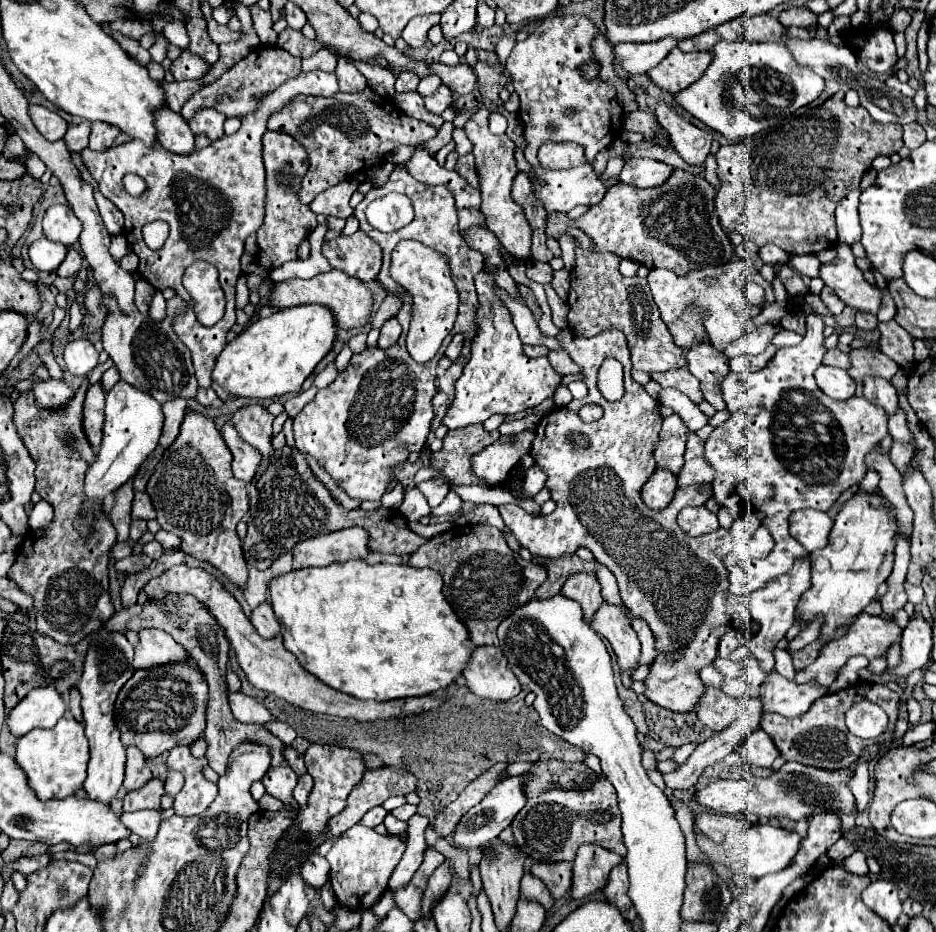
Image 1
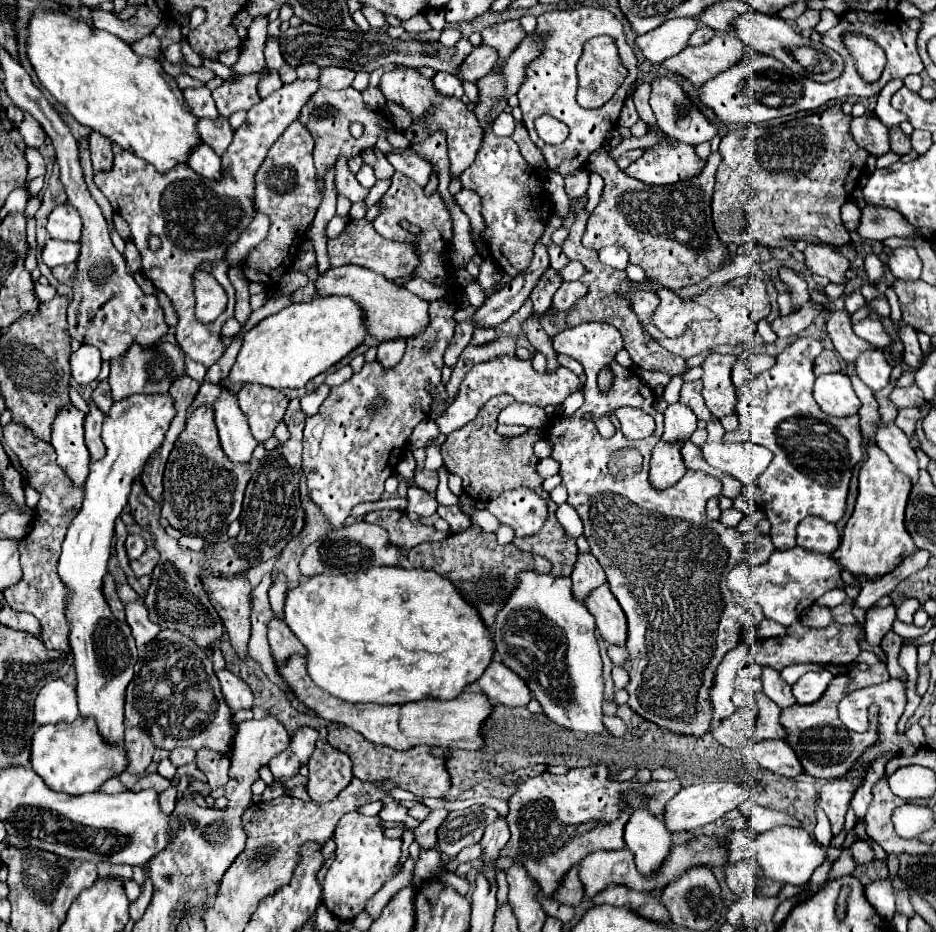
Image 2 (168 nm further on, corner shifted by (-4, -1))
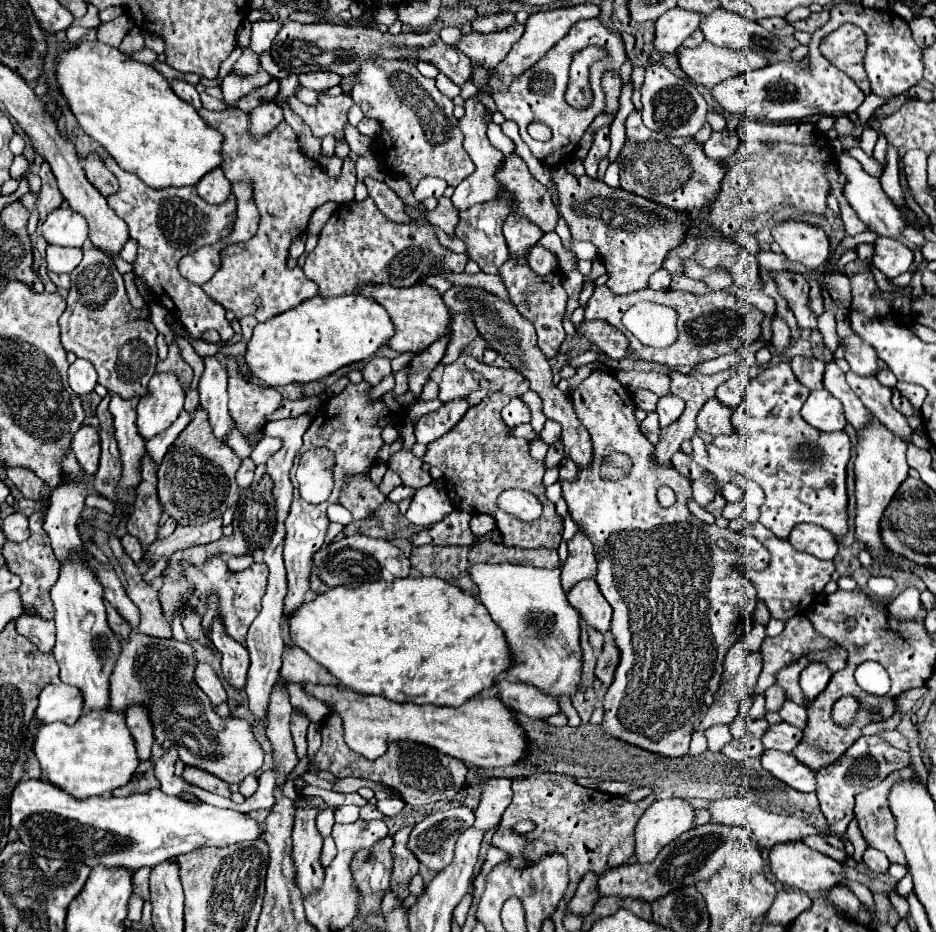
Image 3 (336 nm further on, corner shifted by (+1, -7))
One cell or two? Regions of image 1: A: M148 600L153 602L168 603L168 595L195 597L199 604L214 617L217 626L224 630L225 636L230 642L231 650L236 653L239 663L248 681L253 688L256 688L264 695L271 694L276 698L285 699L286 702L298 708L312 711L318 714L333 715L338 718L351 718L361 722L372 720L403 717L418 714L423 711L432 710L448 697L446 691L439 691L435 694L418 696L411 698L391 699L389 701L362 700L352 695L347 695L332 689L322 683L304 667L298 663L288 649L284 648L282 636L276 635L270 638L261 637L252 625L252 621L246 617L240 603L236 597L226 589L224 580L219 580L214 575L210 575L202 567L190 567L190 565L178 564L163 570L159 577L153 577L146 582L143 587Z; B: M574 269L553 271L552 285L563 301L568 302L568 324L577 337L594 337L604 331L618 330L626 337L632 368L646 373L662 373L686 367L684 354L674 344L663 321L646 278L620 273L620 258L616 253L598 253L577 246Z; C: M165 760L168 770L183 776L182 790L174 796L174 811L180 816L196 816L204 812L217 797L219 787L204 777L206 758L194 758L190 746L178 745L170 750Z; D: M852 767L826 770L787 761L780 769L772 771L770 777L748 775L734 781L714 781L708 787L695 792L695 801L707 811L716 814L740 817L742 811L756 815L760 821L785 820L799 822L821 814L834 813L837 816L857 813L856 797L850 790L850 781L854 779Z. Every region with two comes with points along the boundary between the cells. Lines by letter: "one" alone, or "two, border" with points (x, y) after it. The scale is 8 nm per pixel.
A: one
B: two, border (571, 271), (570, 286), (567, 300)
C: one
D: one

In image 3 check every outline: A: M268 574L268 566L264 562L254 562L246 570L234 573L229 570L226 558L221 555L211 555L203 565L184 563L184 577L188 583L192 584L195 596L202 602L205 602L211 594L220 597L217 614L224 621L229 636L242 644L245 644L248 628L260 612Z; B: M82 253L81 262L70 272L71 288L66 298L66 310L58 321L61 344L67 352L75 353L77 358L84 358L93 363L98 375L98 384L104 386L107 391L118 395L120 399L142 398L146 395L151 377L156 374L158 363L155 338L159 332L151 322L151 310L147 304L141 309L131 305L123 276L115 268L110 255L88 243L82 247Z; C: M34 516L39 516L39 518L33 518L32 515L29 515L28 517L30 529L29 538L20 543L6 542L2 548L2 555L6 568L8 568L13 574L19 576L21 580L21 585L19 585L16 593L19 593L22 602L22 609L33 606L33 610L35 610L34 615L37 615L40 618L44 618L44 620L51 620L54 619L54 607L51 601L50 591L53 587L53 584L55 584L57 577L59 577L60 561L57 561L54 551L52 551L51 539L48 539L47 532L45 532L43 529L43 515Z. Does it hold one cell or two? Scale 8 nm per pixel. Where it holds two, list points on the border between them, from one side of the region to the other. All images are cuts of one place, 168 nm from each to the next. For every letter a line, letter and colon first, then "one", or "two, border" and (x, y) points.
A: one
B: one
C: one

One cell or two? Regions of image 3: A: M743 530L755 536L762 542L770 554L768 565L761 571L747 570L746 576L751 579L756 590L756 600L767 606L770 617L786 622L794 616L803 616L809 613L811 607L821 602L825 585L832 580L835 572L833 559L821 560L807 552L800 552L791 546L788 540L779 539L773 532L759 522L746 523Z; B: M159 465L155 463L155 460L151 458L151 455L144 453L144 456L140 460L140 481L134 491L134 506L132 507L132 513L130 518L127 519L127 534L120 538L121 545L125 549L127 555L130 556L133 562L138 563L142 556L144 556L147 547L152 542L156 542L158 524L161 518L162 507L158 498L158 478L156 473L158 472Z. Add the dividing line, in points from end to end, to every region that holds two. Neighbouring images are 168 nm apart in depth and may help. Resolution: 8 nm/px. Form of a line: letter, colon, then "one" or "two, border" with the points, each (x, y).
A: one
B: two, border (127, 533), (131, 533), (140, 541), (141, 549), (144, 552)

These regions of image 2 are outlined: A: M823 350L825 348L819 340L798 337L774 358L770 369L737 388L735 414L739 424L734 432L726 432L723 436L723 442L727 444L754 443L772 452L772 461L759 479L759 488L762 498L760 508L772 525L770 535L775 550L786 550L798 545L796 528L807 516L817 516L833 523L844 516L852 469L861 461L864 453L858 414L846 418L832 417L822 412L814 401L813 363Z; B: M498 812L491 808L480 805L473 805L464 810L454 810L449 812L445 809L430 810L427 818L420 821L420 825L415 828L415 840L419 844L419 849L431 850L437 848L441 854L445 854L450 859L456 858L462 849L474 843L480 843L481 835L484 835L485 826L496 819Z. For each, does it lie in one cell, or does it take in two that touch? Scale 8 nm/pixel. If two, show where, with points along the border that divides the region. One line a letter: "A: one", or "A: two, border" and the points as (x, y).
A: one
B: two, border (448, 811), (436, 827), (436, 847)

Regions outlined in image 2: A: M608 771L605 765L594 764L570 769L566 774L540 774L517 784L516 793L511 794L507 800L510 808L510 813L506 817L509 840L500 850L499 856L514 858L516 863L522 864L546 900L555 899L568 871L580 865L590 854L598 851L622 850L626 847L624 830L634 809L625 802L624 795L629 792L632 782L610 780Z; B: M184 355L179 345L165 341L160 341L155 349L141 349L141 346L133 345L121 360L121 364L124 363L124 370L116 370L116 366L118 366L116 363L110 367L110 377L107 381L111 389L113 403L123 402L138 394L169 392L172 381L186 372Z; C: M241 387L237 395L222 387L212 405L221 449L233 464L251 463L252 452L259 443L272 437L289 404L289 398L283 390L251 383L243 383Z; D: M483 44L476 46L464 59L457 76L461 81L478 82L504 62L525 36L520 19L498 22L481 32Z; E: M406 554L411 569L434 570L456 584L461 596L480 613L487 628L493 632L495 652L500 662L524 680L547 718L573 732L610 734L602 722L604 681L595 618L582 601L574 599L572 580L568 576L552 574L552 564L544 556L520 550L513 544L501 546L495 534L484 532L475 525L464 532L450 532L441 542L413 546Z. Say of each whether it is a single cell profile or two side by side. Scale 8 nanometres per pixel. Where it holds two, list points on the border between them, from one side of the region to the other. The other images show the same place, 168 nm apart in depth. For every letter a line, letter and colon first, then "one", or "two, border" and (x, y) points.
A: one
B: one
C: two, border (237, 395), (236, 401), (246, 418), (249, 432), (259, 442)
D: two, border (483, 44), (487, 43), (496, 50), (498, 55), (497, 64)
E: two, border (550, 572), (521, 570), (515, 576), (516, 584), (495, 614), (491, 628)

